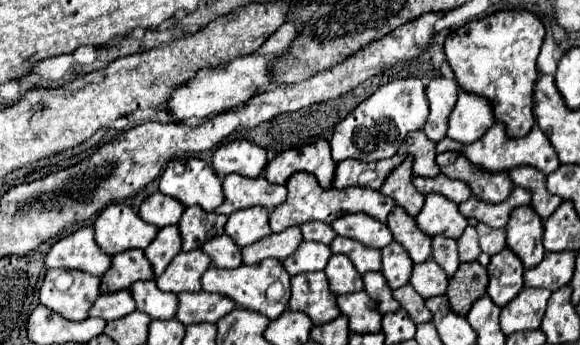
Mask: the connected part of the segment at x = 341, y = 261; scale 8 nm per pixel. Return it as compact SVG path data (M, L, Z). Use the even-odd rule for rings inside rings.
M332 254L324 272L330 280L330 288L334 294L360 292L364 288L362 276L354 270L352 260L346 254Z

